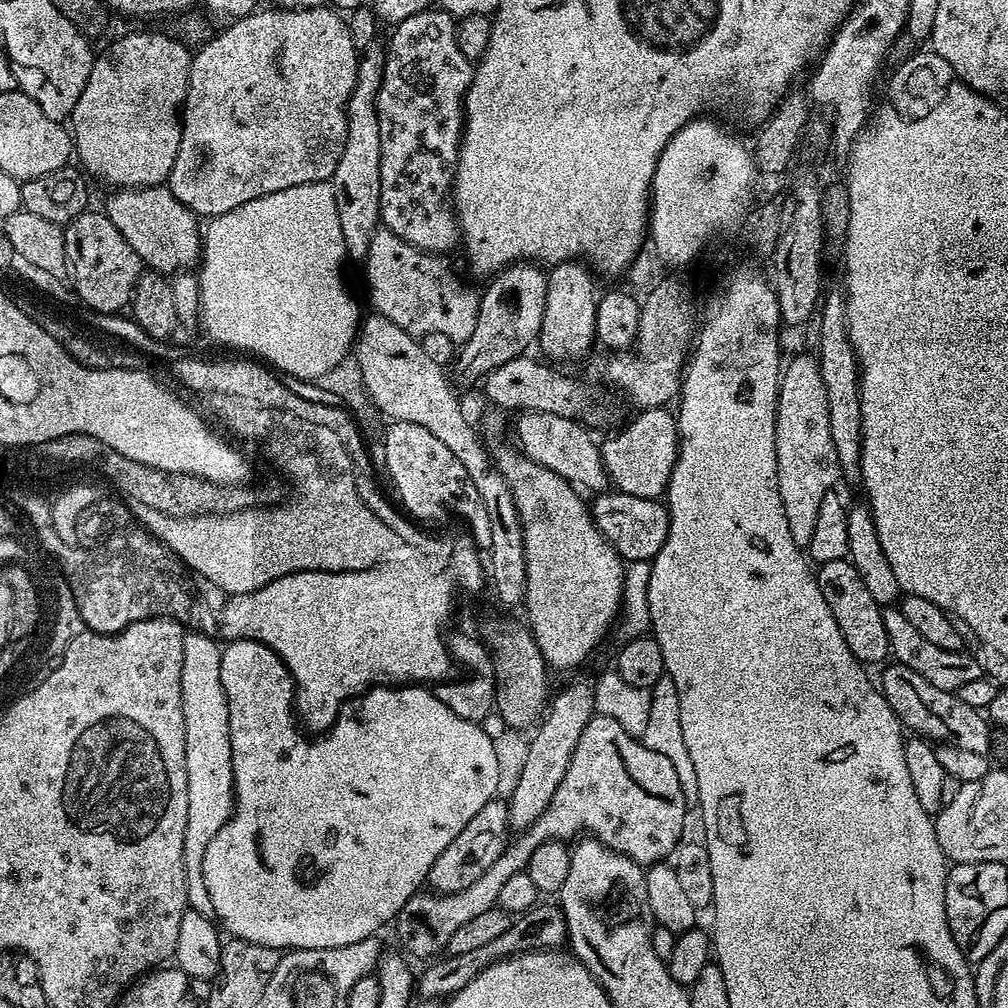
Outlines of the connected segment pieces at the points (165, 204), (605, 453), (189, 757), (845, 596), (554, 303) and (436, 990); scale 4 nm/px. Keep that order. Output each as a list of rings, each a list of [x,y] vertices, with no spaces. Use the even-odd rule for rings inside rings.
[[[166,186],[154,188],[121,188],[113,191],[113,196],[102,205],[105,216],[118,226],[118,234],[130,242],[130,246],[138,255],[141,261],[149,269],[161,274],[175,274],[181,270],[188,270],[201,259],[202,256],[202,228],[199,228],[198,218]]]
[[[667,407],[637,411],[637,416],[625,428],[617,427],[617,432],[599,445],[609,481],[619,491],[647,500],[663,497],[667,493],[670,474],[680,449],[680,425],[677,417],[673,413],[671,416],[668,411]]]
[[[185,631],[184,641],[182,642],[182,718],[186,726],[186,794],[188,795],[188,809],[186,810],[186,838],[184,839],[184,869],[186,870],[186,894],[188,895],[189,909],[200,912],[203,916],[213,915],[210,890],[206,890],[203,874],[203,858],[206,856],[206,846],[210,846],[210,838],[214,838],[214,834],[218,834],[218,830],[222,830],[222,826],[231,821],[232,809],[236,803],[232,751],[230,750],[230,710],[226,702],[226,690],[222,690],[222,666],[222,648],[217,641],[201,632]]]
[[[846,559],[826,562],[815,569],[815,574],[818,590],[822,590],[822,598],[826,598],[826,606],[830,606],[830,614],[834,614],[834,622],[838,622],[838,630],[842,630],[842,638],[846,638],[846,646],[850,646],[850,654],[854,654],[854,658],[858,658],[865,666],[873,666],[872,664],[878,663],[879,660],[887,661],[890,653],[881,604],[876,602],[873,595],[869,593],[869,589],[862,582],[862,577],[852,561]]]
[[[564,260],[560,264],[551,265],[547,278],[538,348],[552,362],[576,360],[579,356],[586,355],[588,347],[596,340],[597,281],[583,263],[574,260]]]
[[[555,903],[543,904],[533,908],[531,912],[517,915],[512,921],[510,930],[506,930],[505,933],[489,943],[470,950],[467,954],[448,954],[443,958],[433,959],[425,967],[429,968],[424,973],[419,973],[416,981],[416,992],[419,999],[441,1001],[443,998],[451,996],[453,992],[462,990],[462,986],[474,982],[476,975],[489,968],[491,964],[496,964],[499,960],[506,960],[509,956],[517,956],[523,952],[559,949],[568,938],[566,918]]]

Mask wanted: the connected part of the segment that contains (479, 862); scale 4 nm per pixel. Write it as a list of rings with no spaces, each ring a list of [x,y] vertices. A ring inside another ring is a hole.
[[[500,798],[486,802],[486,806],[482,806],[482,810],[478,810],[478,814],[470,818],[470,822],[466,822],[462,834],[458,834],[458,838],[454,838],[454,842],[450,842],[450,846],[446,846],[446,850],[436,856],[426,881],[427,887],[437,894],[443,894],[457,892],[470,886],[470,882],[478,882],[478,878],[482,878],[482,874],[486,874],[486,870],[490,870],[490,866],[498,862],[500,855],[508,847],[508,832],[510,833],[510,825],[507,803],[503,799],[500,801]]]

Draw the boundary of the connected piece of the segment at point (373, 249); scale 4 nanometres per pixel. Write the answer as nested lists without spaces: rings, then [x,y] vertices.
[[[377,229],[370,242],[370,250],[362,262],[368,278],[368,292],[374,300],[373,309],[380,311],[384,317],[390,317],[414,337],[422,338],[426,333],[440,333],[446,334],[454,344],[468,341],[477,326],[479,297],[474,292],[472,294],[463,290],[447,260],[449,259],[445,255],[421,251],[388,229]]]

